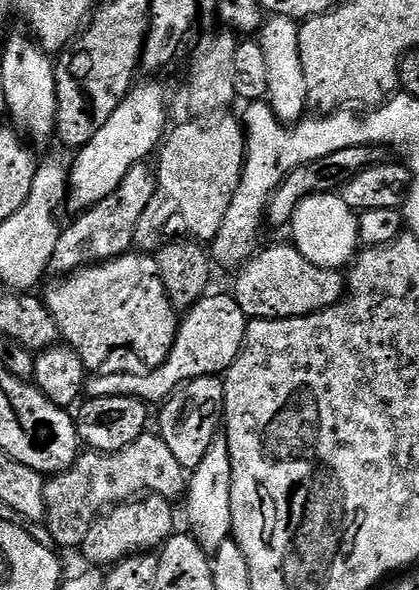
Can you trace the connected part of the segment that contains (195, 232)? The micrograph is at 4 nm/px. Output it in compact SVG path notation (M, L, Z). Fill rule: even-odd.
M219 112L206 117L194 116L191 119L191 122L175 130L173 127L157 151L158 187L152 200L148 200L144 216L140 216L140 224L136 224L134 233L134 246L139 251L156 252L167 240L179 236L189 236L203 244L213 243L220 232L220 224L224 224L224 216L228 216L228 204L232 204L232 196L236 196L236 188L240 188L242 183L246 163L246 132L241 121L235 115L233 118L230 112Z

